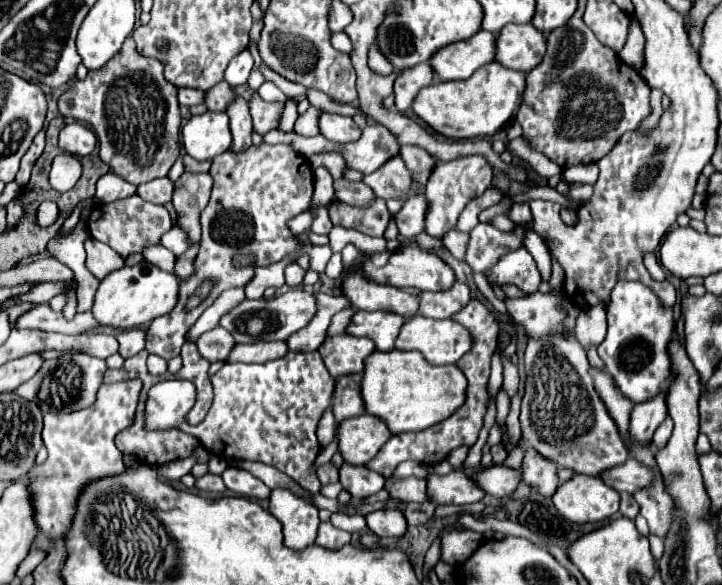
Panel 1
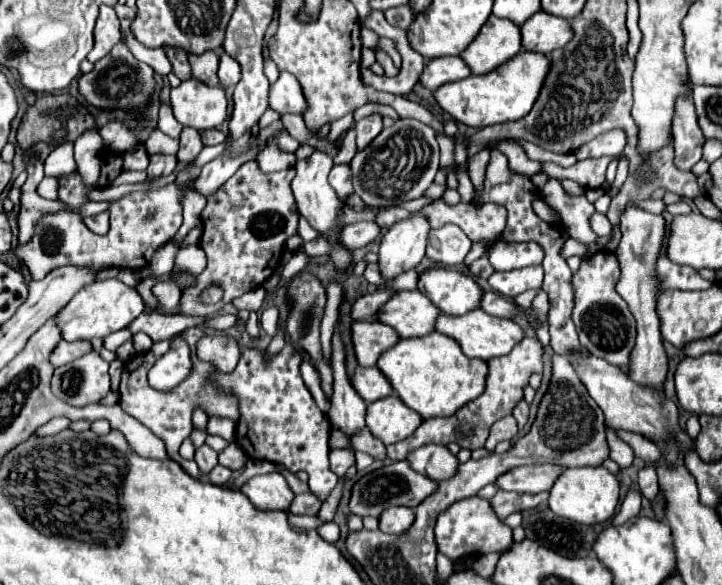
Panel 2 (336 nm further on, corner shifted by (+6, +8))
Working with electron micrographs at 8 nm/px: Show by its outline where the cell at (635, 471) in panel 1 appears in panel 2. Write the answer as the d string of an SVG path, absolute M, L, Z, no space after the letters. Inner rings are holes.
M517 466L509 472L501 474L495 480L495 486L505 492L519 492L519 494L539 494L543 490L551 490L553 480L561 474L563 468L559 466Z

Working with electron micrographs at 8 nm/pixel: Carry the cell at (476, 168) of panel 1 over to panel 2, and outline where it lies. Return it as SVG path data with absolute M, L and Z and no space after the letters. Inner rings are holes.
M413 214L387 230L379 248L379 270L383 280L391 282L423 260L429 230L429 222L421 214Z

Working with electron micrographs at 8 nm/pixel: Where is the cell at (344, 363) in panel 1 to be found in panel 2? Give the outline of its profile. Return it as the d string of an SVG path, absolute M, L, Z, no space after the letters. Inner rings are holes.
M357 320L351 330L359 366L375 366L379 356L399 340L399 334L379 320Z

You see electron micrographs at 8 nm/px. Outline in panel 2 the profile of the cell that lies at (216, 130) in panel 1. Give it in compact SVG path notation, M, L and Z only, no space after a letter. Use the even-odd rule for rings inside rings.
M189 78L177 88L171 88L169 100L175 118L183 126L207 130L217 128L227 118L227 98L221 86L207 86L195 78Z

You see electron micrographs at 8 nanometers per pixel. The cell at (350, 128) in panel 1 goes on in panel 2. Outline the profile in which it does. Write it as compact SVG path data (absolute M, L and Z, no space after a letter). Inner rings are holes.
M281 72L277 82L269 88L269 108L275 112L293 112L303 114L307 108L307 100L301 94L299 82L289 72Z

